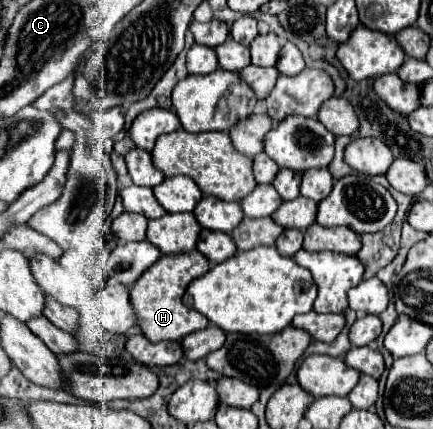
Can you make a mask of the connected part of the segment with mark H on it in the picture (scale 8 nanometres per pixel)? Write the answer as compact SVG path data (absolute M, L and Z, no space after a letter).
M190 251L190 253L180 253L180 255L162 255L158 259L158 263L154 263L154 267L146 269L138 277L138 281L130 289L130 303L134 307L138 327L142 329L142 335L148 341L152 341L152 343L180 341L188 333L200 331L208 325L208 319L204 315L188 309L182 303L182 295L184 295L188 283L196 275L206 273L208 269L210 269L208 259L198 251Z

